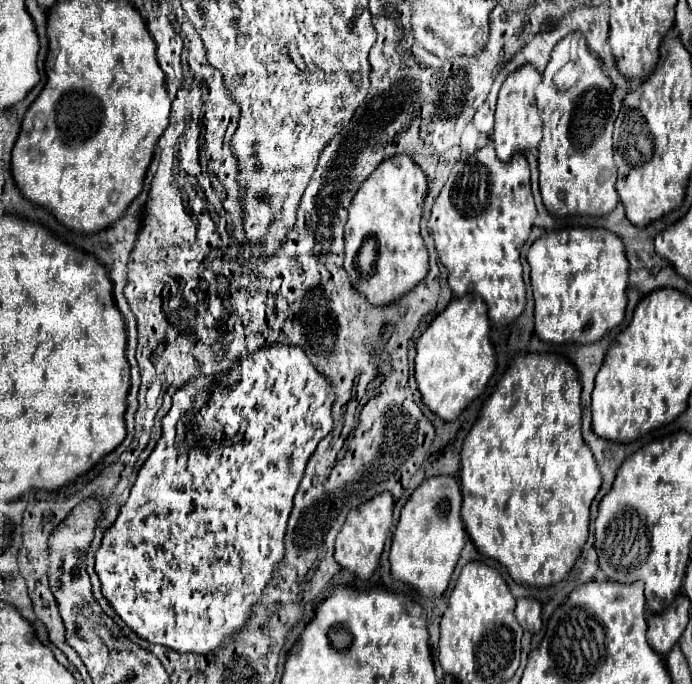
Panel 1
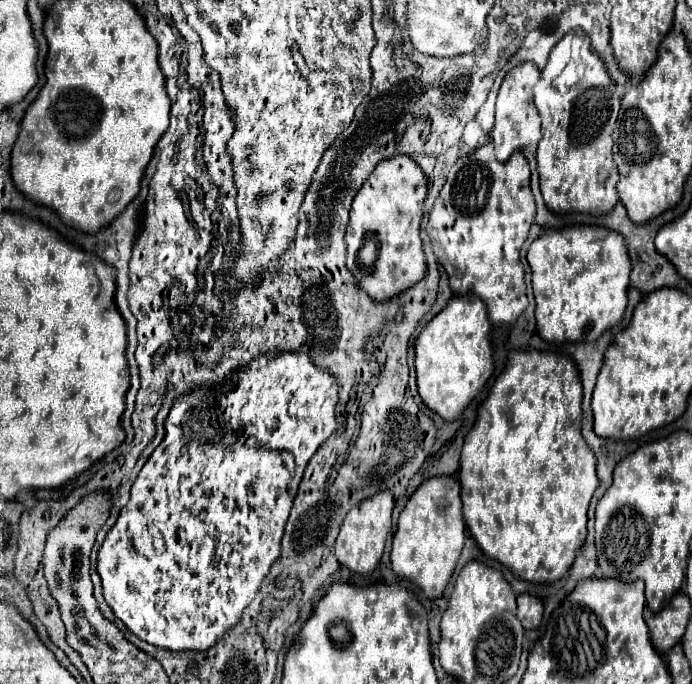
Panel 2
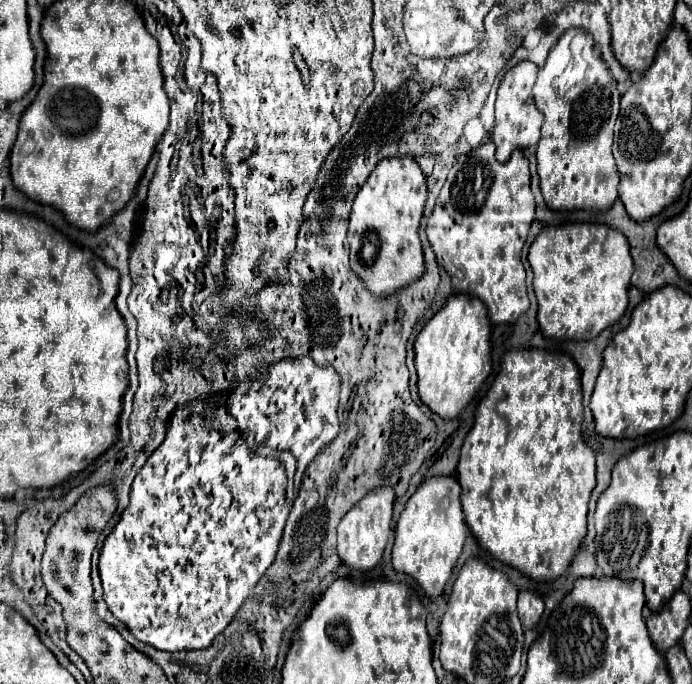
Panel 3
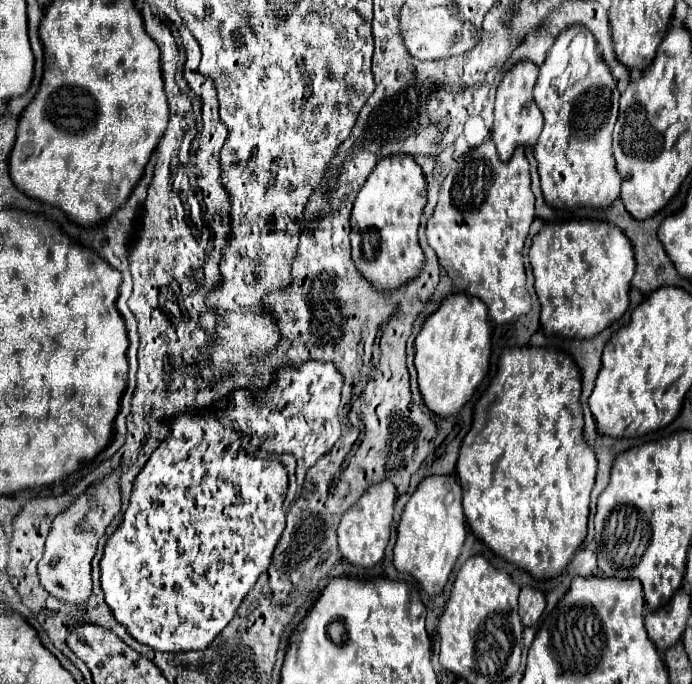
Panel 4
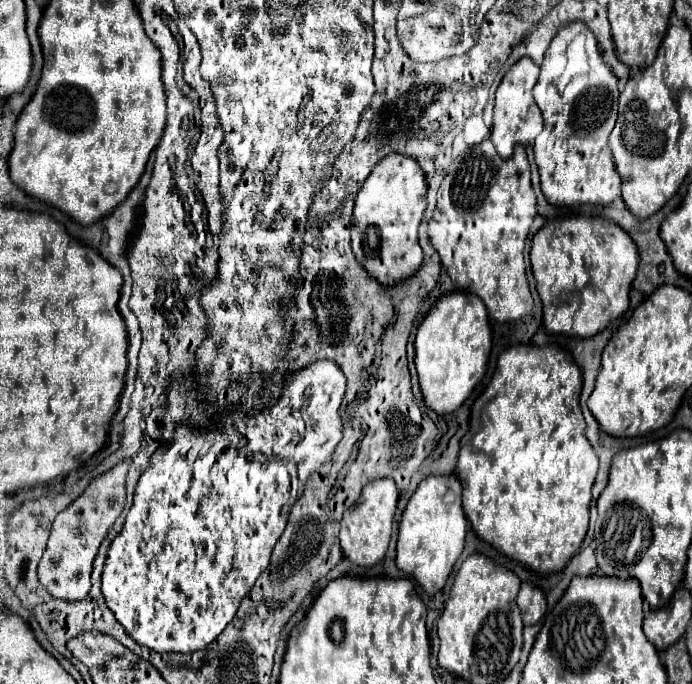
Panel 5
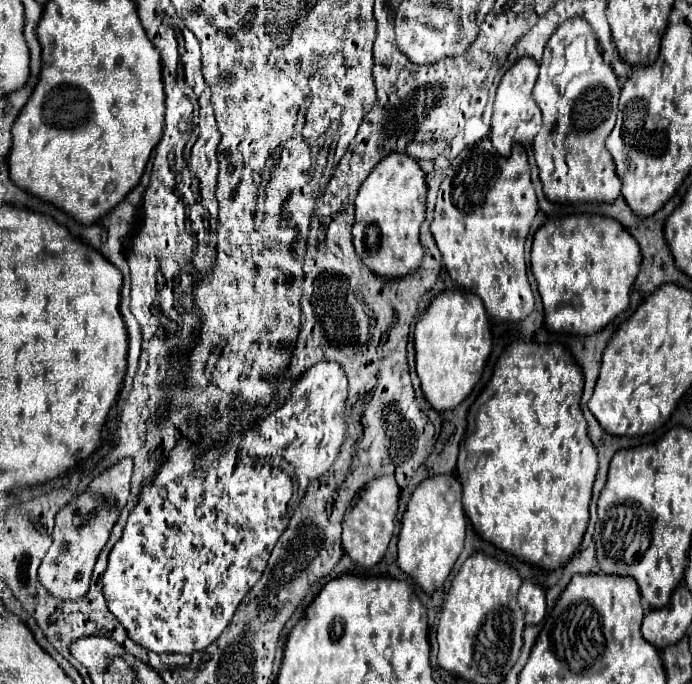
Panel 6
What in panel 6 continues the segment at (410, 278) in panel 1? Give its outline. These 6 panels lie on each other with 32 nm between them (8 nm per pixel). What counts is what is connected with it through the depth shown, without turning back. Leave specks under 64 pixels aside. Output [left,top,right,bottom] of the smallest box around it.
[354,152,426,278]

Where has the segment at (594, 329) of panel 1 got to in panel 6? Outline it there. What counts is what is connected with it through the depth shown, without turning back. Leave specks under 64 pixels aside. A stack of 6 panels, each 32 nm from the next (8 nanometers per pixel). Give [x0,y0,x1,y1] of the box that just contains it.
[532,214,640,334]

